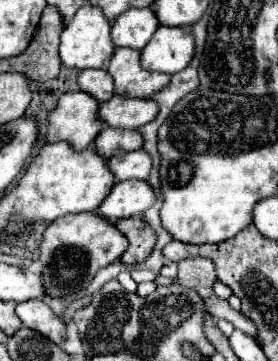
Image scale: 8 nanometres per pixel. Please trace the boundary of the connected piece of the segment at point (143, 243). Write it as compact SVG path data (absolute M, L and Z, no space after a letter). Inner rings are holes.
M127 217L125 221L117 221L115 225L129 239L129 247L123 253L121 261L127 265L145 261L153 251L153 245L157 243L157 235L153 233L153 229L141 217Z

